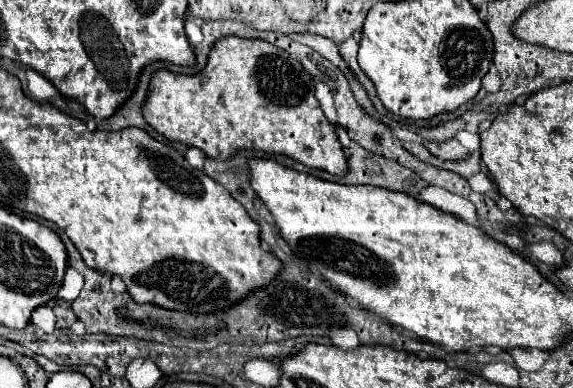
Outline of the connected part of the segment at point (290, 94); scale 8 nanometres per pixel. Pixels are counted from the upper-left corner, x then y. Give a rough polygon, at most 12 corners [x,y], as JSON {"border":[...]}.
{"border":[[228,36],[198,76],[160,70],[144,118],[214,160],[348,172],[312,76]]}

